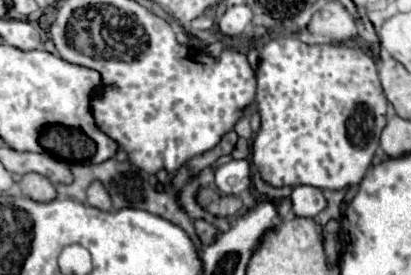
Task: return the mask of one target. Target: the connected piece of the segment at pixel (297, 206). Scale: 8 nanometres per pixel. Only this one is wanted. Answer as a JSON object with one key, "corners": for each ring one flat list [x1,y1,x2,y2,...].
{"corners":[[308,185,294,187,290,199,292,199,292,211,298,217,310,217,312,219,326,207,324,193,320,189,308,187]]}

